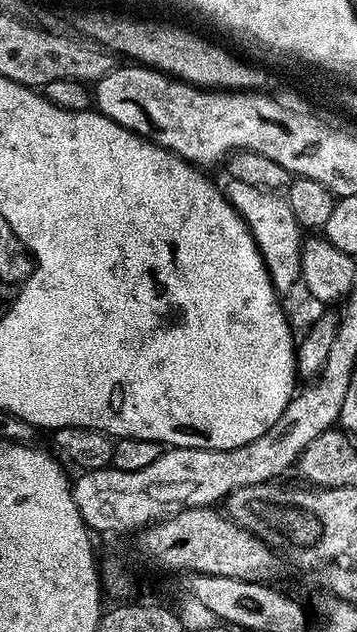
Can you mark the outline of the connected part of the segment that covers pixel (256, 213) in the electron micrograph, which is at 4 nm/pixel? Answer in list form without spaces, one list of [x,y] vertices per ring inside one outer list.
[[[236,179],[228,180],[227,183],[227,187],[224,186],[223,189],[224,194],[230,203],[234,205],[235,211],[246,220],[251,236],[253,236],[259,252],[262,253],[262,259],[265,261],[266,269],[270,273],[271,283],[278,293],[285,295],[301,279],[302,228],[282,194],[267,191],[260,187],[252,187]]]

